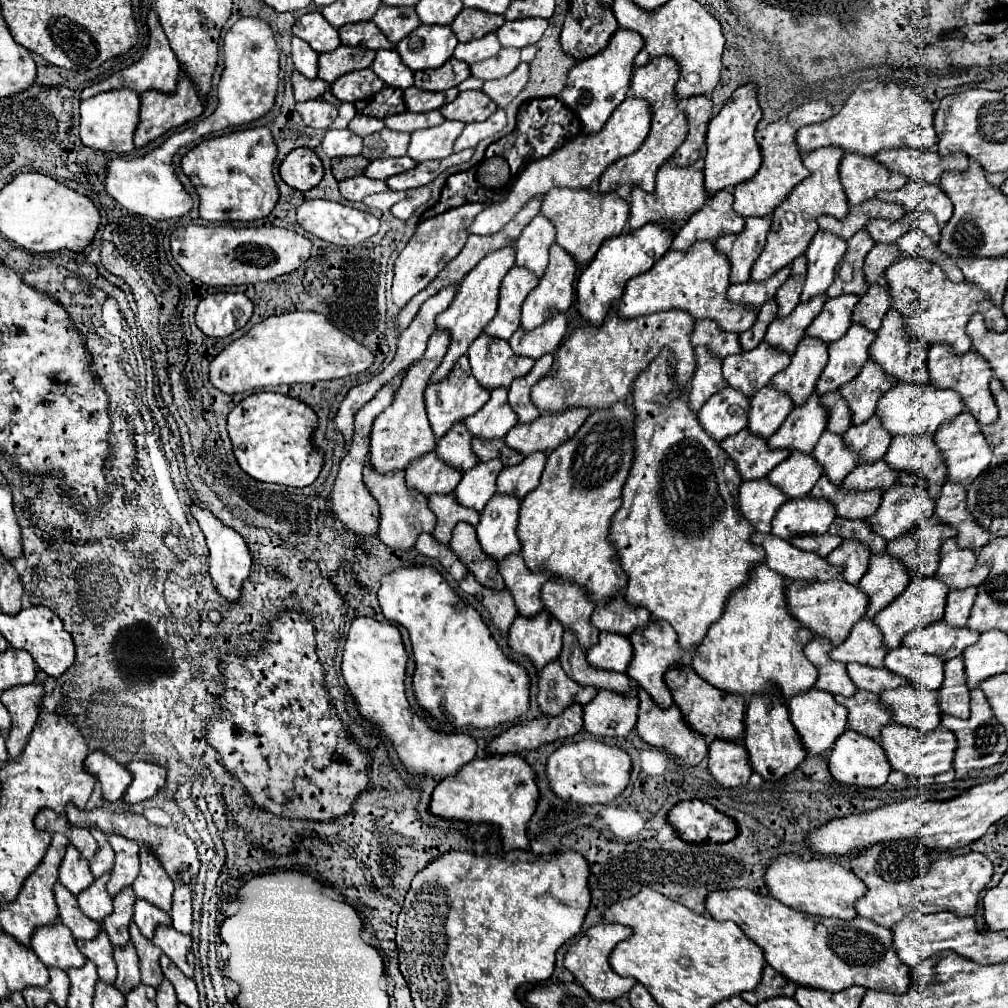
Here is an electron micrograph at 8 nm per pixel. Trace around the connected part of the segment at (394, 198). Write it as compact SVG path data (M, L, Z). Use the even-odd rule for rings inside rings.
M386 190L386 192L380 192L380 194L370 194L370 196L366 196L362 202L364 202L364 206L368 206L368 208L374 208L374 210L390 210L396 202L400 202L400 200L404 200L404 196L406 196L406 192L394 192L394 190Z

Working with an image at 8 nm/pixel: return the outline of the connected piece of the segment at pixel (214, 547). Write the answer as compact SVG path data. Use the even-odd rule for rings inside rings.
M192 504L192 516L198 520L204 536L206 536L206 544L210 550L210 558L208 558L208 570L214 582L214 588L220 592L220 596L224 596L230 604L240 602L240 594L242 594L242 584L248 578L250 566L252 566L252 558L248 552L248 546L244 542L244 538L234 532L232 528L224 526L216 516L212 516L208 510Z

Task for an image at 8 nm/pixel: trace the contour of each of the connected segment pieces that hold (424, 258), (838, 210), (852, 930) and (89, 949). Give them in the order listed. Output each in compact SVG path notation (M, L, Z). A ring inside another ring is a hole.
M464 204L458 208L452 208L444 214L438 214L434 218L428 218L418 224L414 236L406 244L406 248L400 252L394 264L394 286L392 286L392 298L398 308L402 308L412 296L416 296L422 288L426 288L438 272L456 256L454 252L460 252L468 238L468 226L476 218L478 212L484 210L484 204Z
M820 148L818 152L810 152L804 156L804 166L808 168L810 176L802 180L790 196L772 212L772 226L768 232L768 242L760 254L760 258L754 262L750 278L754 282L768 280L774 272L790 266L798 256L802 256L812 240L812 236L818 232L816 218L818 216L834 216L838 220L844 220L848 214L848 202L846 194L842 190L842 184L838 180L838 166L844 156L842 148Z
M752 890L712 892L706 898L706 908L710 916L720 922L736 922L744 934L762 948L766 962L798 986L826 992L864 986L868 990L892 994L904 994L910 988L910 968L900 962L892 948L892 930L882 928L868 918L856 916L850 922L828 918L828 930L820 918L792 910L772 896L762 896Z
M100 932L100 936L96 936L96 940L78 940L78 950L96 964L98 968L98 976L102 982L106 984L114 984L116 980L116 964L112 958L112 944L108 940L108 936L104 932Z

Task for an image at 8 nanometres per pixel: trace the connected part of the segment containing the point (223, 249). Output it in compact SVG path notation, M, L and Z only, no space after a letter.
M180 226L170 236L172 256L180 268L194 280L208 286L240 286L252 282L266 282L270 278L294 272L302 262L310 258L312 242L286 228L262 226Z

